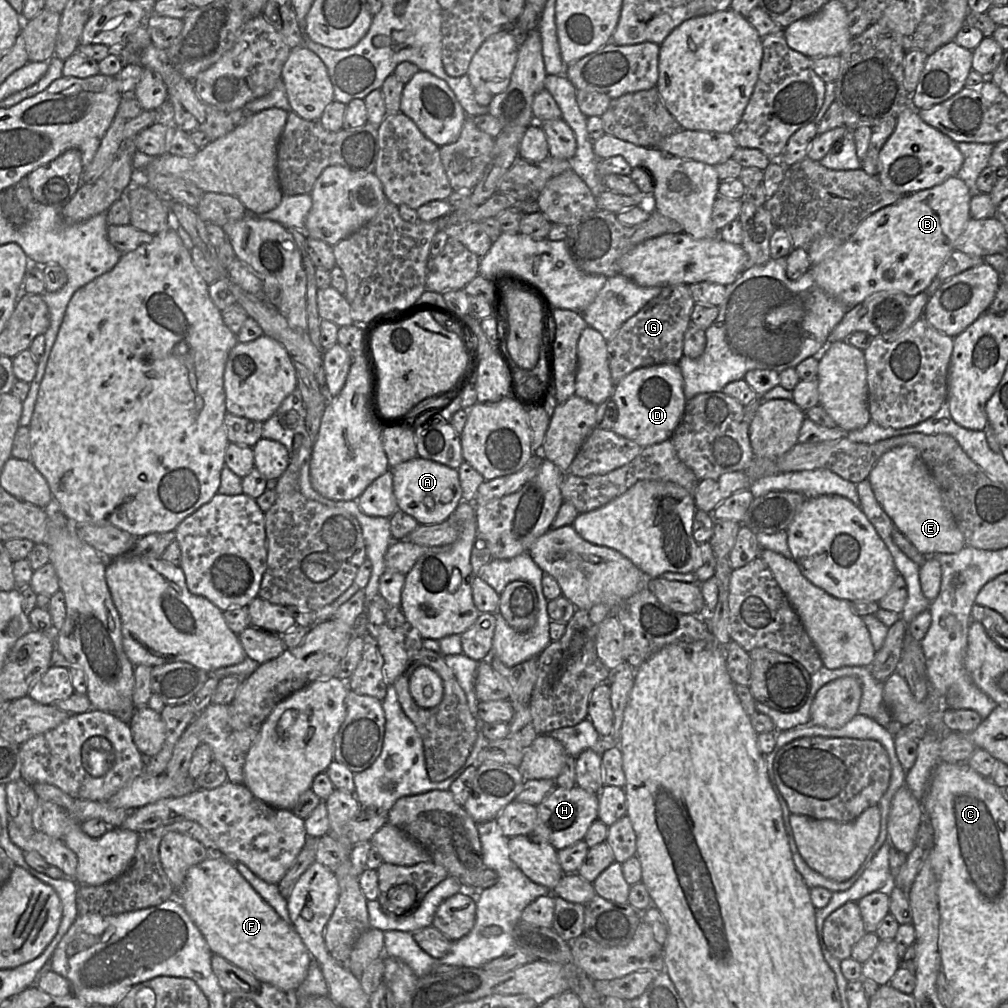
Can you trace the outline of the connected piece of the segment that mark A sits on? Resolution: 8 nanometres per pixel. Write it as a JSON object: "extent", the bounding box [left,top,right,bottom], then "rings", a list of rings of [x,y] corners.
{"extent":[390,456,462,524],"rings":[[[416,456],[390,470],[397,508],[412,516],[419,524],[438,524],[445,521],[462,501],[457,469]]]}

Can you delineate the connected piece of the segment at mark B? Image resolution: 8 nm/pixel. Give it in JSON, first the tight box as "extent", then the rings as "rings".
{"extent":[810,176,972,308],"rings":[[[952,176],[946,179],[941,184],[938,184],[932,188],[924,189],[912,194],[906,194],[897,202],[892,205],[888,205],[864,219],[858,226],[857,230],[845,241],[842,242],[834,251],[829,253],[821,262],[815,265],[811,265],[810,272],[816,282],[816,284],[829,296],[839,300],[845,304],[848,308],[852,308],[869,296],[878,292],[890,292],[890,293],[902,293],[909,296],[917,295],[924,292],[934,278],[937,276],[939,270],[955,250],[955,242],[966,228],[970,216],[970,201],[972,196],[970,191],[963,180],[957,176]]]}

